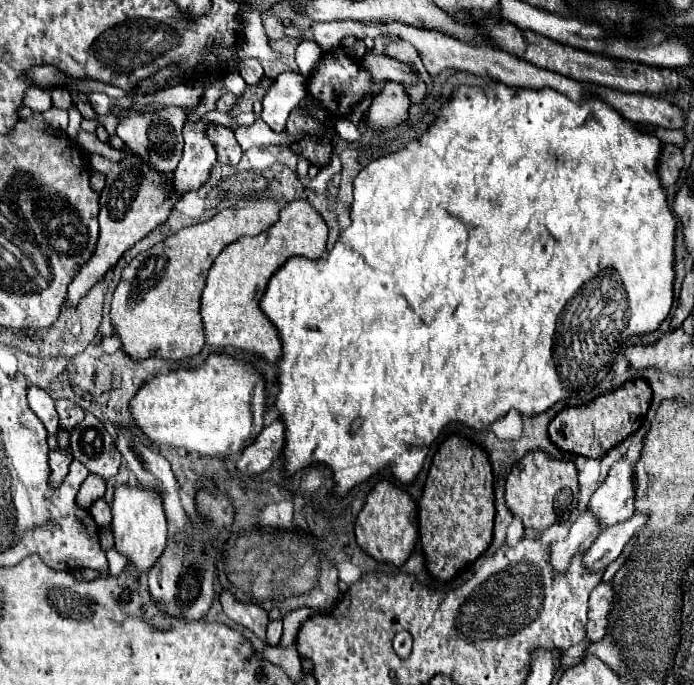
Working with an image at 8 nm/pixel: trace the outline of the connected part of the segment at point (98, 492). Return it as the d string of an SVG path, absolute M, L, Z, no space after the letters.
M90 473L90 475L84 479L84 483L80 485L78 503L88 509L96 499L104 497L104 491L106 491L106 481L104 481L100 475Z

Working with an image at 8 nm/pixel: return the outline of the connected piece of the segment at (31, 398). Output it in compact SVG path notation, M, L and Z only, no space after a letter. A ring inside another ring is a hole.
M32 385L32 387L28 387L28 403L30 403L30 409L32 409L32 411L40 417L40 421L44 423L44 427L48 429L48 433L50 433L50 435L52 435L52 433L58 433L60 417L58 417L58 413L56 413L56 407L54 407L52 397L50 397L44 389Z

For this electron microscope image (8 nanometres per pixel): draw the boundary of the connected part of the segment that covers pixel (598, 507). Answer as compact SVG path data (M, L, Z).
M622 457L610 467L608 477L590 499L590 509L598 515L602 527L626 521L634 513L636 461Z

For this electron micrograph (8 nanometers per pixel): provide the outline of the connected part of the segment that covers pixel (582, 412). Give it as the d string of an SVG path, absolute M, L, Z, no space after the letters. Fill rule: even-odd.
M644 379L626 381L620 387L592 399L588 405L562 409L548 427L550 439L562 451L570 451L586 457L602 457L642 425L650 401L652 401L652 389Z

